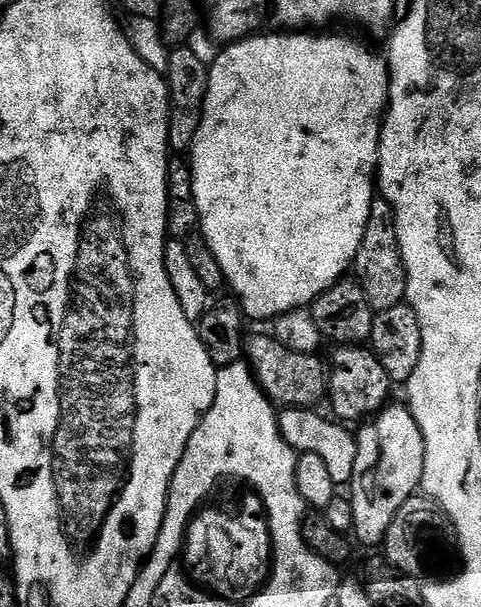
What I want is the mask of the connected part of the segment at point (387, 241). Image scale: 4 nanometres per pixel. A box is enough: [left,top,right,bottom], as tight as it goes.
[355,199,405,314]

